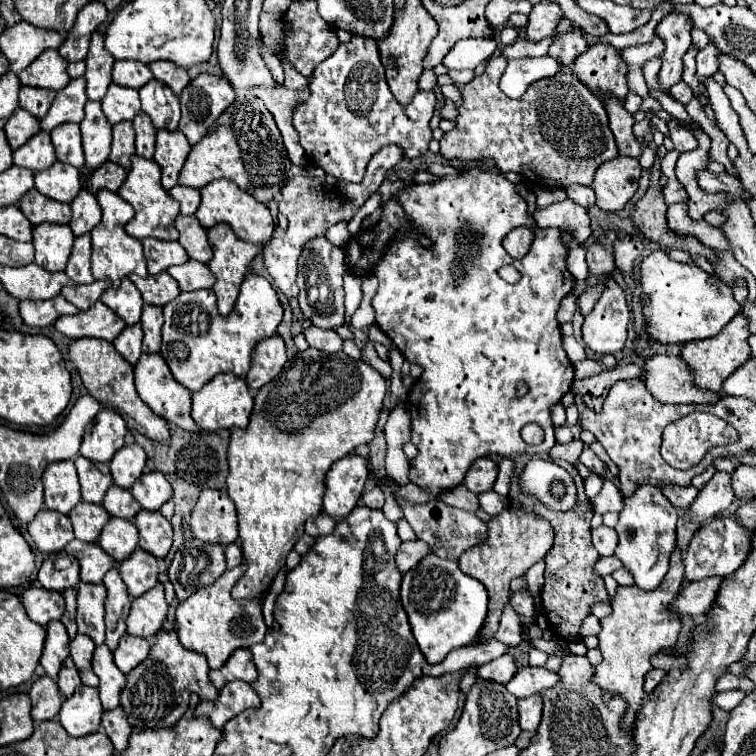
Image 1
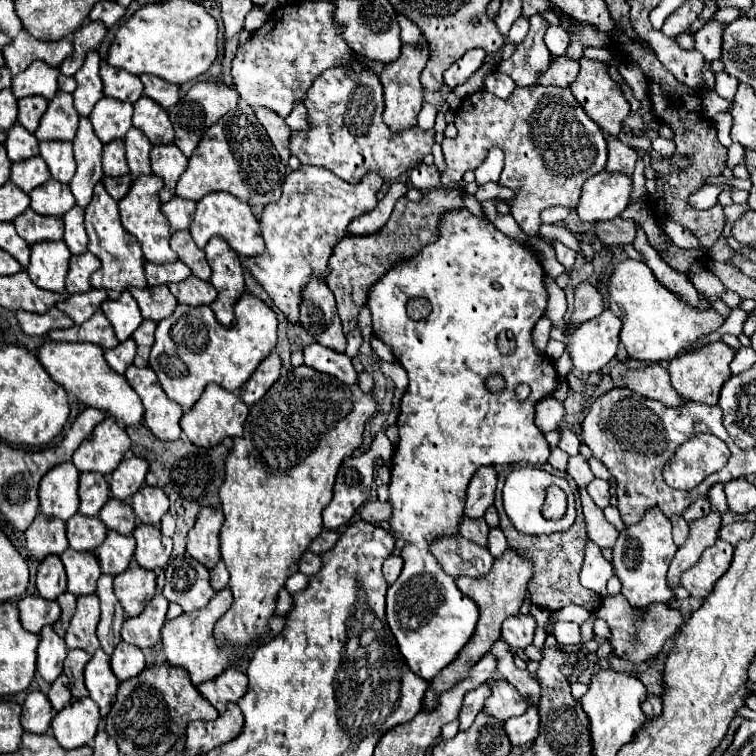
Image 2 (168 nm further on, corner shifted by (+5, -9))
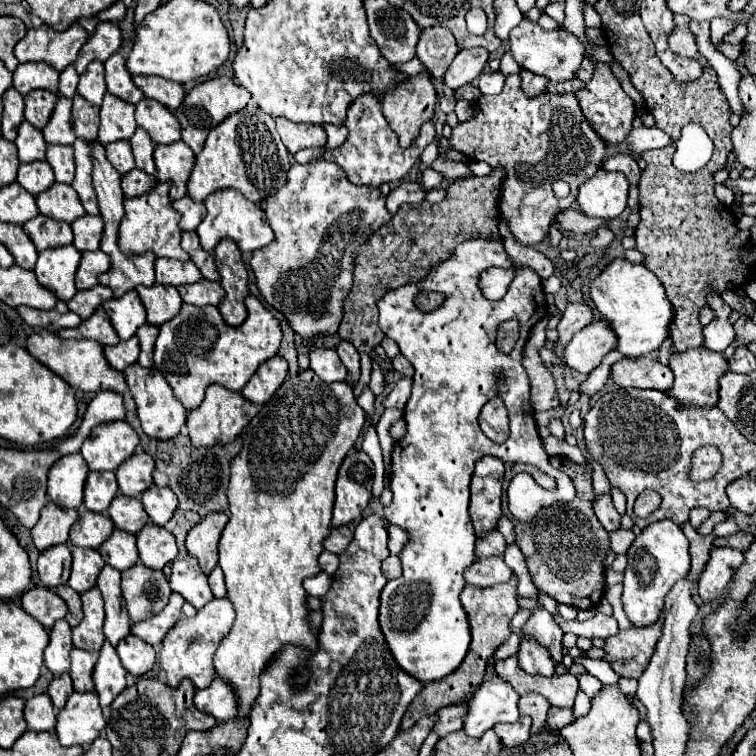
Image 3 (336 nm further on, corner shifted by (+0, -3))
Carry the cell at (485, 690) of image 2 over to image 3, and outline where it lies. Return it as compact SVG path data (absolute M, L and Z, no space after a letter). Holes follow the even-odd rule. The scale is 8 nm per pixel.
M466 703L462 705L450 705L446 709L440 709L436 715L438 715L438 721L434 725L434 733L438 737L444 737L448 733L454 733L454 731L460 731L462 729L462 717L466 713Z

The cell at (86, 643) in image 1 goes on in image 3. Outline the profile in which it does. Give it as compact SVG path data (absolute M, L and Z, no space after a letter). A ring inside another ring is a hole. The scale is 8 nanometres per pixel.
M72 649L72 667L70 677L74 681L74 691L94 691L92 671L98 661L98 653Z

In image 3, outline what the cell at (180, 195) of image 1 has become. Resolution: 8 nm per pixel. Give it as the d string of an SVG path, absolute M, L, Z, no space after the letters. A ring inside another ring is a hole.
M188 195L174 201L174 209L178 209L182 213L182 219L180 219L182 231L196 231L196 227L206 217L206 205L192 201Z

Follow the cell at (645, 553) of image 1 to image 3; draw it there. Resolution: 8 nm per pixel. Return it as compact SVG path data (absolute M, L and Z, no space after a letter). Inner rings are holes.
M666 519L648 525L628 549L622 607L630 623L634 627L648 627L656 623L664 607L666 593L676 581L684 579L688 571L690 571L690 553L688 553L688 539L682 533L682 529L674 521L666 521Z

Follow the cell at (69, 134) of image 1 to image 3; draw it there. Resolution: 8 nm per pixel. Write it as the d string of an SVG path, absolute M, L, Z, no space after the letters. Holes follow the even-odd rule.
M48 145L46 161L52 165L58 183L72 183L74 179L74 149L72 145Z

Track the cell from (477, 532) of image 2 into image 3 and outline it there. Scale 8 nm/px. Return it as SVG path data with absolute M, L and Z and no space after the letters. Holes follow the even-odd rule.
M494 529L494 533L490 533L490 537L484 537L482 541L476 541L476 557L478 559L502 557L504 549L506 549L506 541L496 529Z

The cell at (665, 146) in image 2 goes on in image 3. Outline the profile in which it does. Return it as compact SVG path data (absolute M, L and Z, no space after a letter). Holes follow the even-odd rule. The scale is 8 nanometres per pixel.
M640 127L632 129L632 133L626 137L626 147L630 155L642 155L650 149L662 149L670 143L670 137L662 133L658 127Z

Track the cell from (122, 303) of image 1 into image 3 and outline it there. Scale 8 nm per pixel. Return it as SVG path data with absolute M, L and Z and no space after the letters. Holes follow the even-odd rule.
M130 291L120 299L110 299L102 307L108 313L112 327L120 339L134 337L138 327L146 323L146 311L142 309L142 301L136 291Z

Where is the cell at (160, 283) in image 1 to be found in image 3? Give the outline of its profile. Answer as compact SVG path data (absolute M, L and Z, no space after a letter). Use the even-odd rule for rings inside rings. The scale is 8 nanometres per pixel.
M156 283L152 287L138 285L136 291L138 291L138 295L146 307L150 325L156 325L156 327L164 325L166 321L176 317L180 307L182 307L180 293L172 285L160 285L160 283Z

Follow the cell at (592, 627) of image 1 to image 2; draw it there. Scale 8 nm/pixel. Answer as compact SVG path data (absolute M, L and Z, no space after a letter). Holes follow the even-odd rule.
M555 623L553 635L559 647L577 647L581 645L581 629L577 623Z

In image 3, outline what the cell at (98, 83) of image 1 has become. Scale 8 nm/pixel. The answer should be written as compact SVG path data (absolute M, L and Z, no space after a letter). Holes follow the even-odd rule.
M94 61L88 65L86 73L80 75L80 85L78 93L90 101L92 105L102 105L102 97L106 93L106 83L104 83L104 63Z

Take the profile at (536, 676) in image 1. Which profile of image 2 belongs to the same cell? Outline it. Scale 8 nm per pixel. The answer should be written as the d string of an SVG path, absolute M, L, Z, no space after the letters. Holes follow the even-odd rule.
M505 679L503 681L493 681L491 689L493 689L491 697L485 701L487 715L491 715L499 721L507 721L509 717L517 717L517 715L523 715L523 711L527 711L529 699L523 697Z

